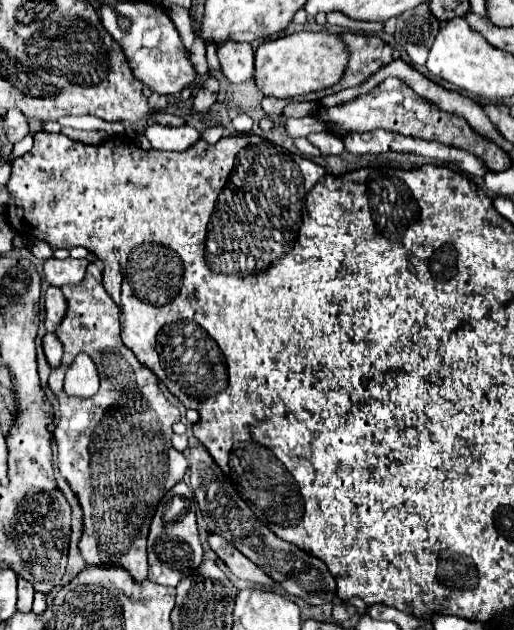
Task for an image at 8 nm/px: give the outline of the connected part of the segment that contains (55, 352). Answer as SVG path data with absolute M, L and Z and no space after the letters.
M45 334L43 336L43 352L47 356L47 362L51 368L55 368L57 364L61 364L61 358L63 358L63 348L61 348L61 342L55 334Z

